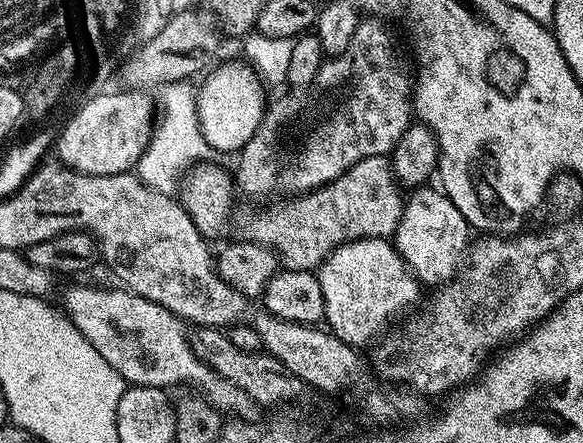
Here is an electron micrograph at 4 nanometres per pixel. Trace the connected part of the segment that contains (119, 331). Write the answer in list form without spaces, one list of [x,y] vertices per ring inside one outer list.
[[[70,286],[62,294],[61,309],[79,334],[116,368],[130,386],[171,388],[183,382],[186,388],[205,398],[215,410],[226,416],[246,416],[254,404],[232,380],[212,369],[196,356],[191,339],[186,338],[187,323],[168,308],[134,294],[125,288],[105,290],[102,286]]]

